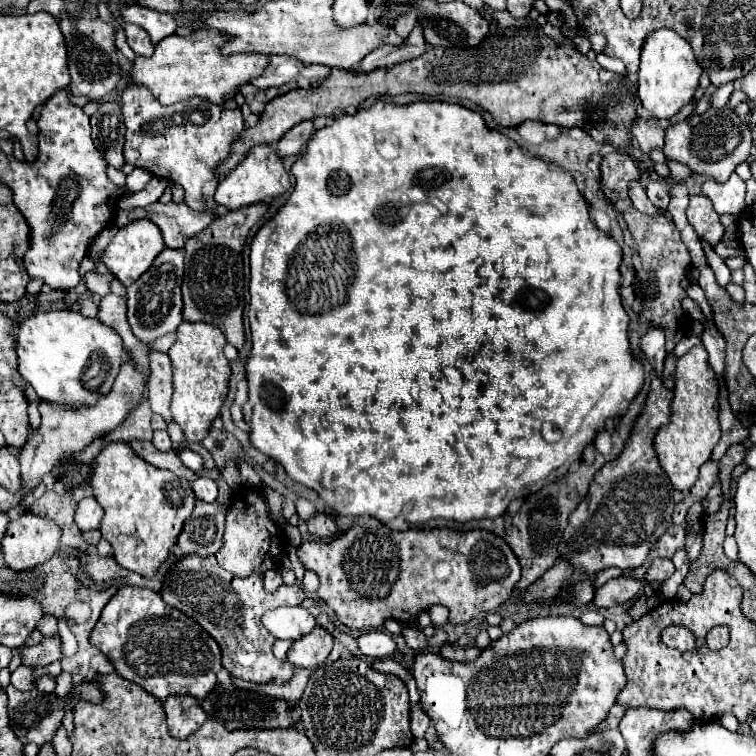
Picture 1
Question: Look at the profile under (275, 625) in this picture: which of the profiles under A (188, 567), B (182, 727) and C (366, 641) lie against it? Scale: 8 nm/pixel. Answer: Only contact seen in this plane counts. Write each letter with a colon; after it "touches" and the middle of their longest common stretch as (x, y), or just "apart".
A: touches (272, 609)
B: apart
C: apart

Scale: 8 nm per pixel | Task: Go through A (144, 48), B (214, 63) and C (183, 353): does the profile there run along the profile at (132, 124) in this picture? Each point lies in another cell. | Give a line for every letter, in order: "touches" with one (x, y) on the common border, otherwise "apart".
A: apart
B: touches (175, 102)
C: apart

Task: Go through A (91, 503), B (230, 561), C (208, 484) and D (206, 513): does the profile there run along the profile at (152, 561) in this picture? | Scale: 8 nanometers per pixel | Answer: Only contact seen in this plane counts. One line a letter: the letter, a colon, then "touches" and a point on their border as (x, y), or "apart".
A: touches (102, 510)
B: apart
C: touches (193, 491)
D: touches (184, 524)

